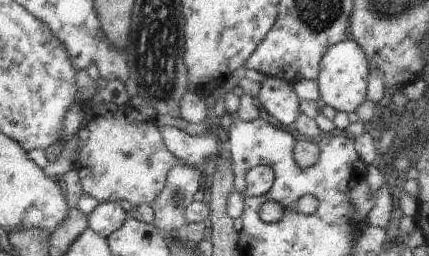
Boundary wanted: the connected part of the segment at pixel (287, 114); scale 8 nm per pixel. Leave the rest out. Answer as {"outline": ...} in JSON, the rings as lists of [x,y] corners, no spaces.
{"outline":[[[273,77],[264,80],[258,98],[263,109],[283,125],[291,125],[301,113],[300,99],[288,81]]]}

